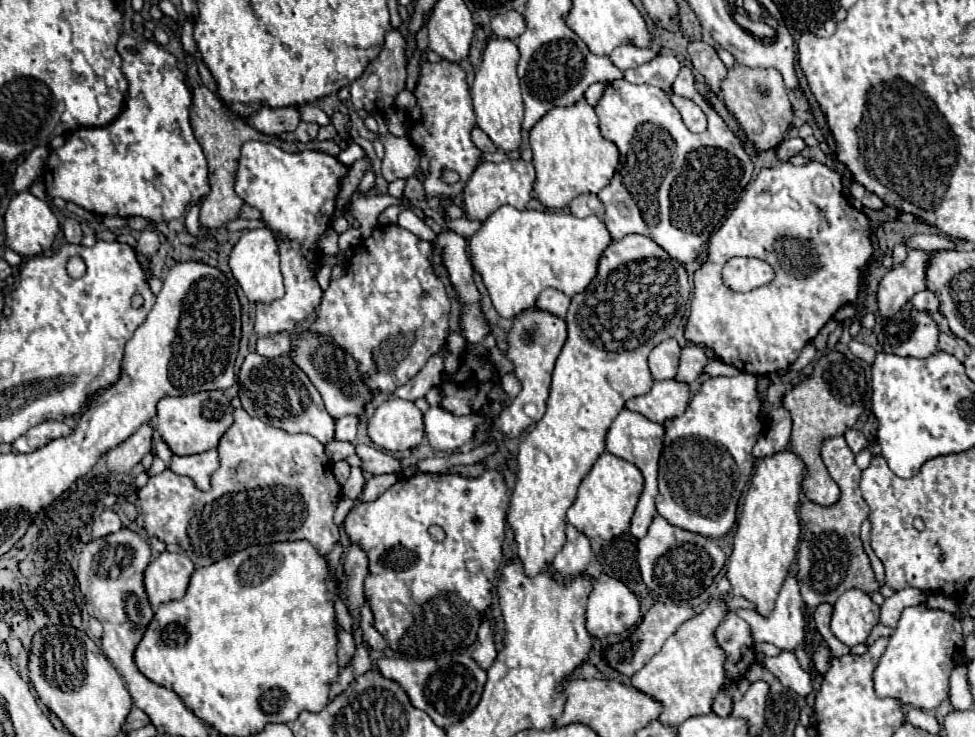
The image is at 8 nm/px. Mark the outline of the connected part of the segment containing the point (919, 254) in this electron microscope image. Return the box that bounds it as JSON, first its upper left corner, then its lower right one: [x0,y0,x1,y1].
[878,249,932,317]

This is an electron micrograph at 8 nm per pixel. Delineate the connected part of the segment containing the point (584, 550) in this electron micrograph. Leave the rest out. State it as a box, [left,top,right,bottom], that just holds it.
[554,525,592,583]

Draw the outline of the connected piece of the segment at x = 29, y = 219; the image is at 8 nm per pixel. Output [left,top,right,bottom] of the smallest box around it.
[4,191,60,257]

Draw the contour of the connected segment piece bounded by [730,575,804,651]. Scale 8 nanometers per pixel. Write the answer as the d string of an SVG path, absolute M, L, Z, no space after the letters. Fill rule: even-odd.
M788 575L780 595L776 599L774 611L764 617L756 611L752 611L752 605L744 599L744 597L732 597L730 599L730 607L750 625L752 629L752 637L756 643L772 643L778 649L786 649L786 651L794 651L804 643L804 613L802 613L802 597L800 597L800 589L798 589L798 579L794 575Z

